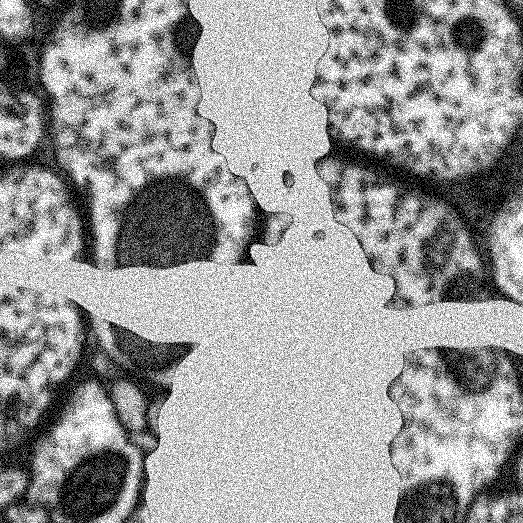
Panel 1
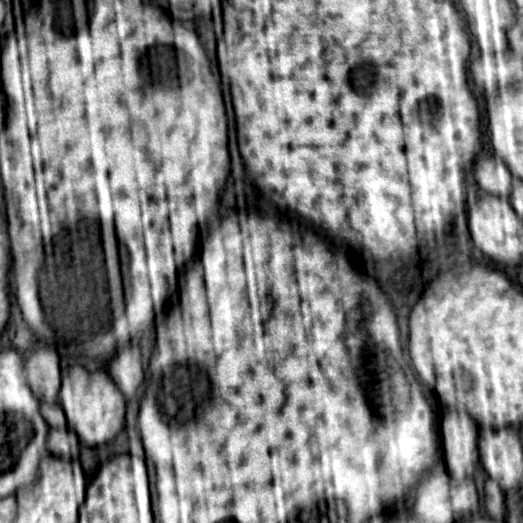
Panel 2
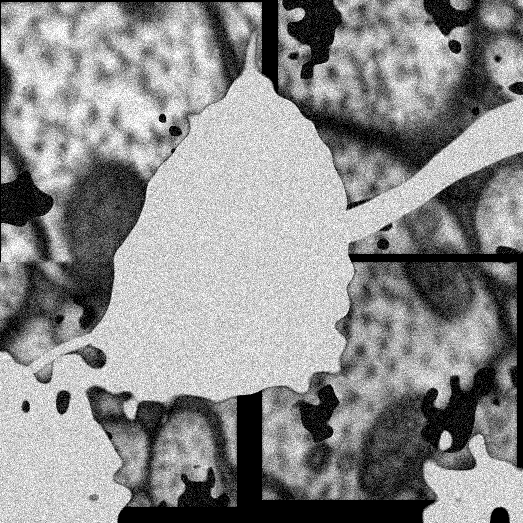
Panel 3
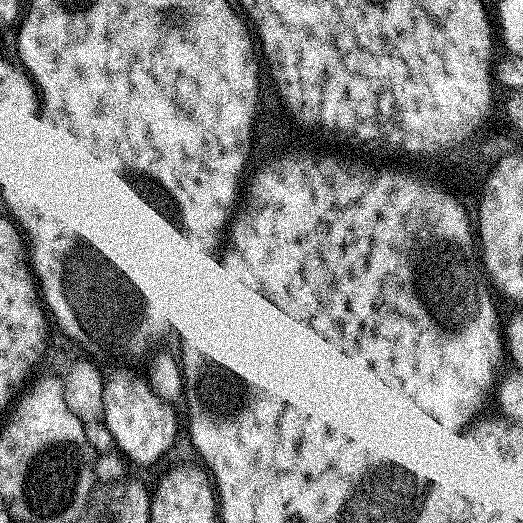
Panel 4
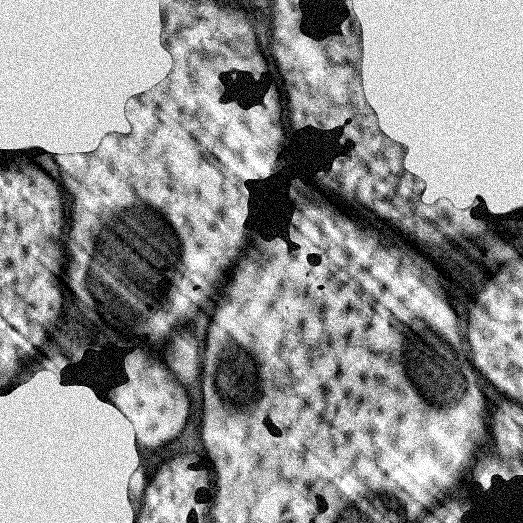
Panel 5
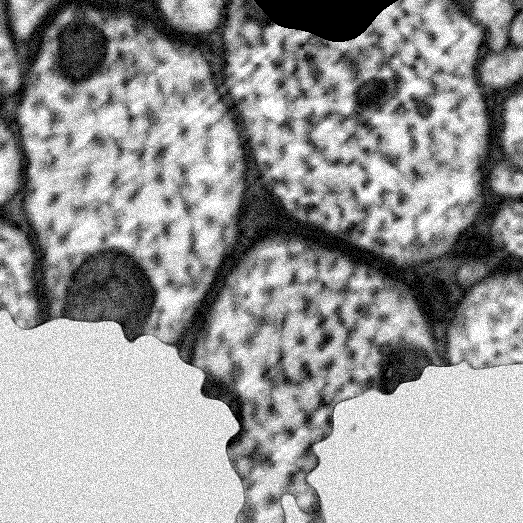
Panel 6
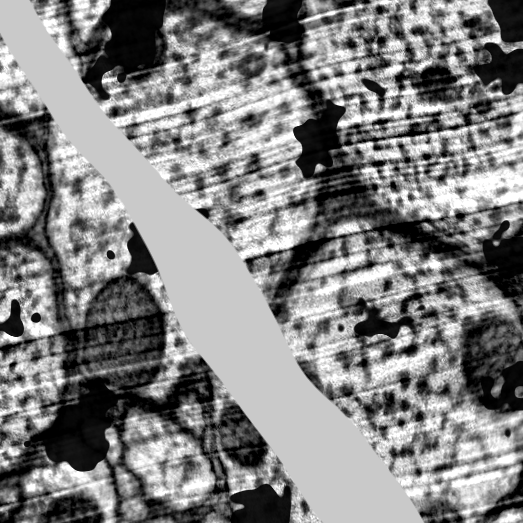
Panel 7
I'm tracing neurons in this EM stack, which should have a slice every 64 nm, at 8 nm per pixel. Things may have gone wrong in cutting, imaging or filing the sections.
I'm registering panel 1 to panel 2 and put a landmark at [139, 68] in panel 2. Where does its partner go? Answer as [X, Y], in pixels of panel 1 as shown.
[177, 39]

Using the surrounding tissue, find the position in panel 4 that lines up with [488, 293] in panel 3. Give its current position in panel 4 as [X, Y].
[495, 315]

